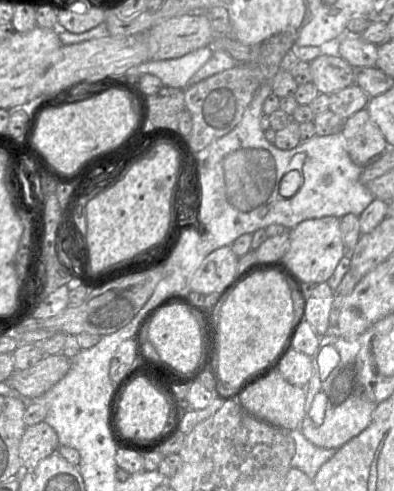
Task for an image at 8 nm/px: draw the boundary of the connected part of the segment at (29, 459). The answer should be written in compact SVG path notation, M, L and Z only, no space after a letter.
M46 422L26 426L19 445L22 471L33 469L41 460L56 453L60 446L56 431Z

